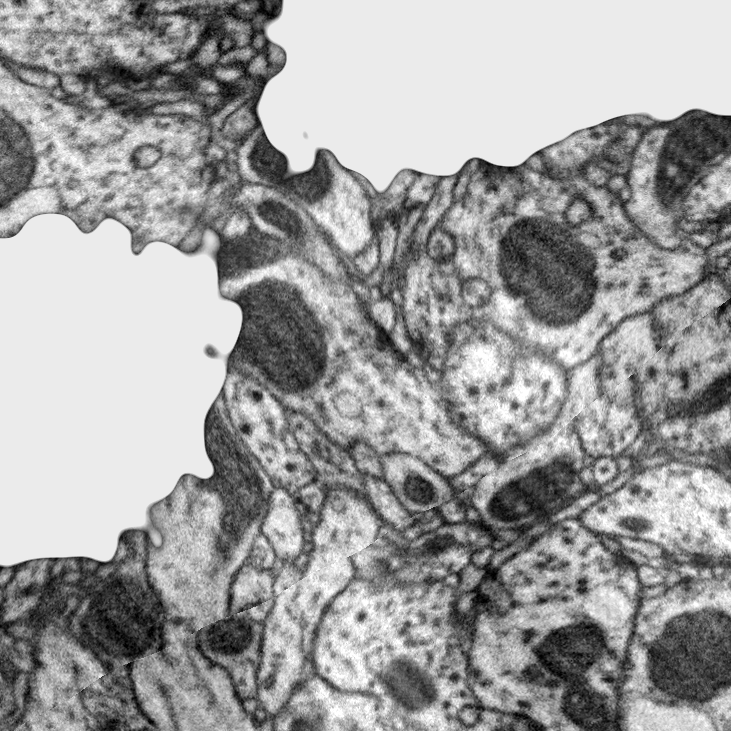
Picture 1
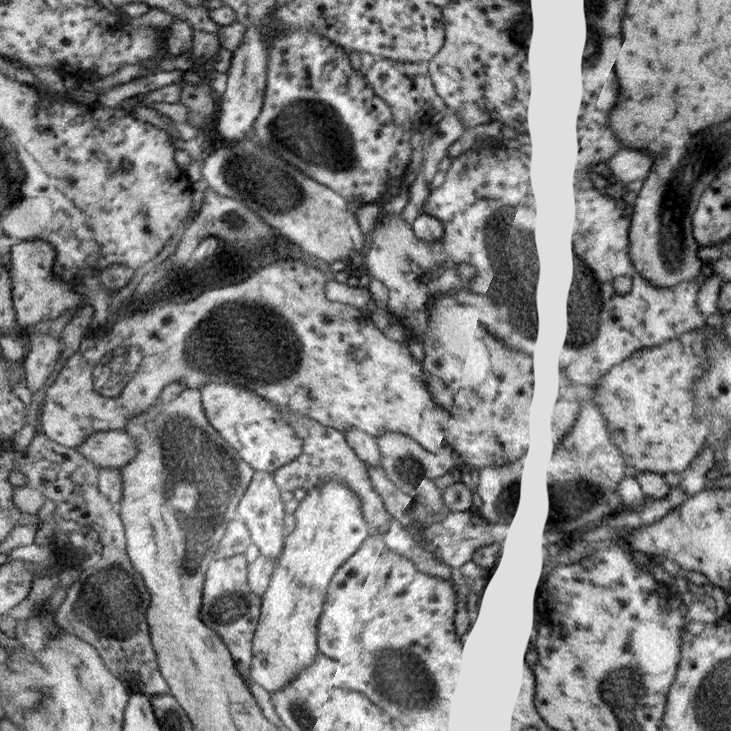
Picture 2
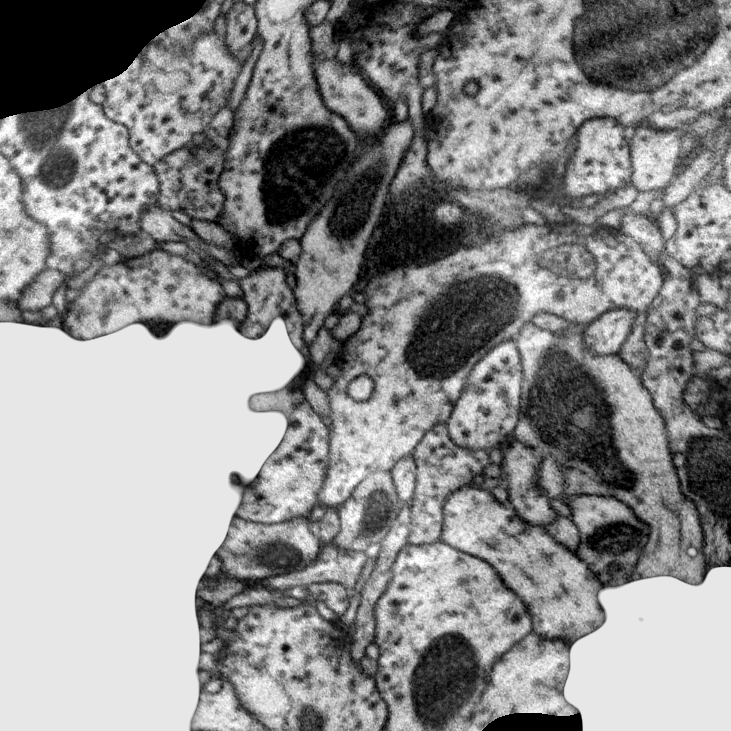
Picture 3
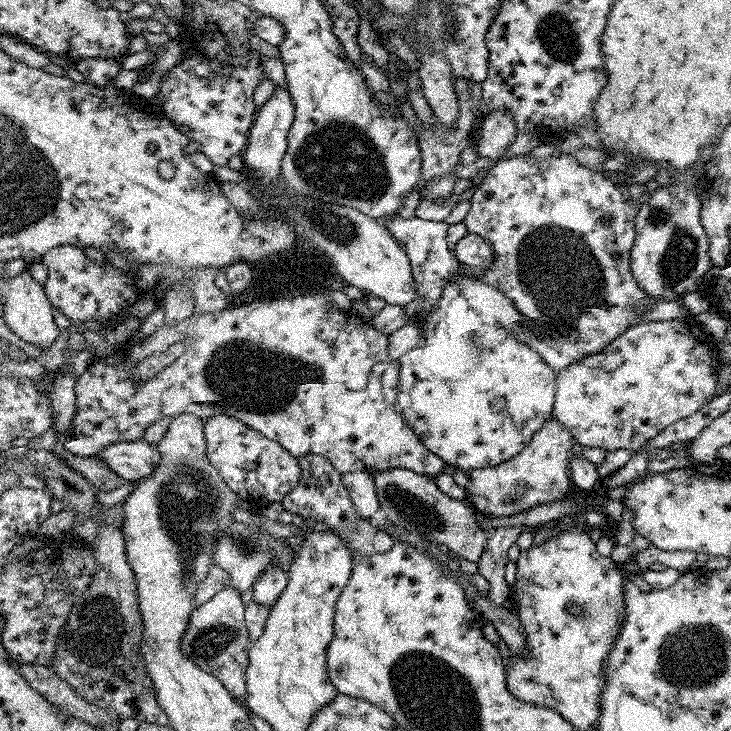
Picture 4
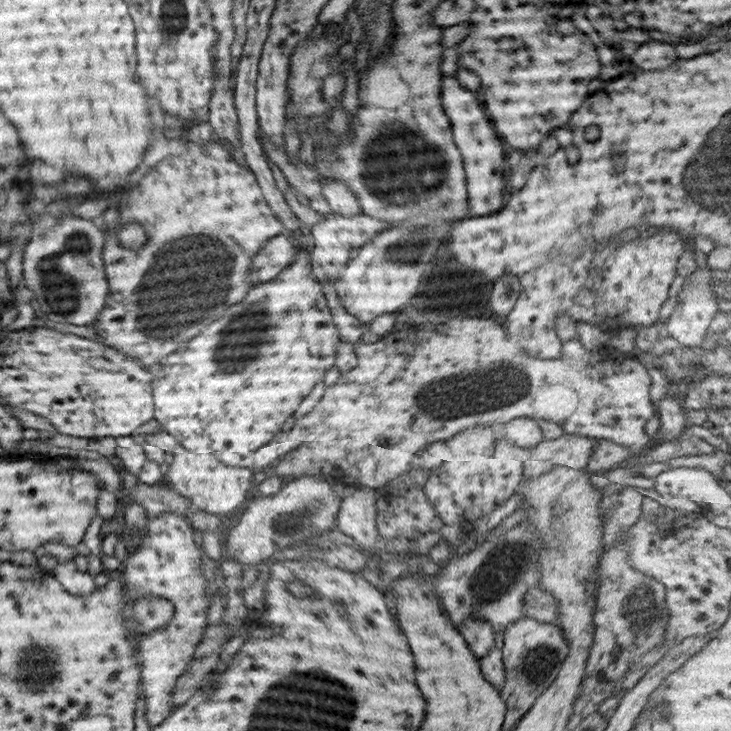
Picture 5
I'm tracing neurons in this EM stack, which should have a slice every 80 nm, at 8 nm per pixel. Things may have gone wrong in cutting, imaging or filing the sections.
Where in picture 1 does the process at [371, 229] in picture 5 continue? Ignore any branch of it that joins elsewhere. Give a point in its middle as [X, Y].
[570, 296]

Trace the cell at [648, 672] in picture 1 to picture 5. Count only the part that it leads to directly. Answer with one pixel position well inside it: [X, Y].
[45, 684]

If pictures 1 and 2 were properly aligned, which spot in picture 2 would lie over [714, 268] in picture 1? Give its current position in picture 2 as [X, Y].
[714, 306]

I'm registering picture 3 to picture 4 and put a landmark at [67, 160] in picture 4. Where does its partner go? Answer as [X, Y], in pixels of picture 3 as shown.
[556, 40]

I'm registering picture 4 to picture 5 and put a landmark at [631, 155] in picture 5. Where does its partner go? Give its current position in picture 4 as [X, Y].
[113, 169]

